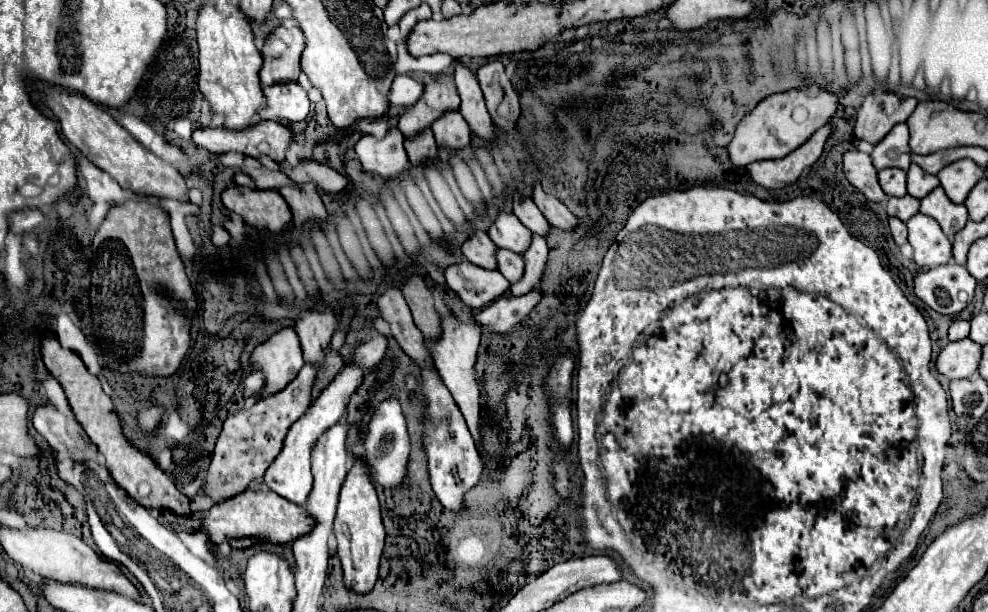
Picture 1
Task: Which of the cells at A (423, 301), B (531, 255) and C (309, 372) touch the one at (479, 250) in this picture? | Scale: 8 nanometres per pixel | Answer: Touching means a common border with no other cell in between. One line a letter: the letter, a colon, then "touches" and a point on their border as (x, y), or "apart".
A: apart
B: apart
C: apart

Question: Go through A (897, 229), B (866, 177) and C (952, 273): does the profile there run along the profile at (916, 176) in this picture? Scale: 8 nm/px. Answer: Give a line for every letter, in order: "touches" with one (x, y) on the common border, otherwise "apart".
A: apart
B: apart
C: apart

